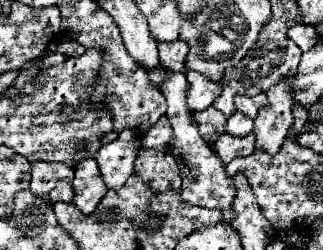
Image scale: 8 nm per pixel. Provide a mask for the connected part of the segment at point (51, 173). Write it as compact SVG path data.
M33 163L33 177L31 177L31 193L35 193L35 197L43 199L47 205L51 205L49 201L49 193L51 189L59 183L59 181L71 181L73 177L73 169L65 163L59 165L47 165L47 163Z

